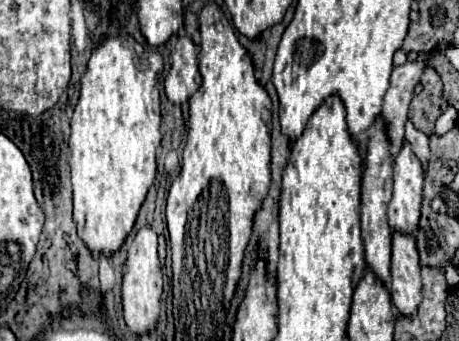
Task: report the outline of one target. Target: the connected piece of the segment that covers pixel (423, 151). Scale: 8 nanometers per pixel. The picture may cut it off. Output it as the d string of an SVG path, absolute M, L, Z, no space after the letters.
M407 121L405 139L409 141L409 145L411 145L415 157L421 161L423 169L427 171L427 163L429 163L429 139L427 139L427 135L423 135L421 131L417 131L417 129Z

